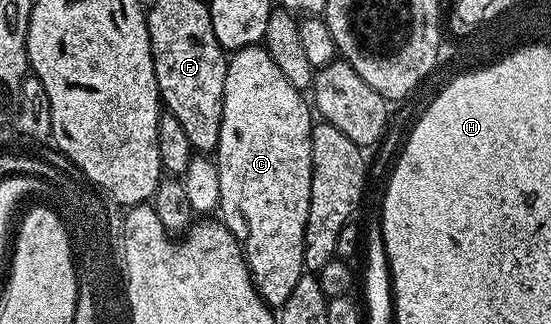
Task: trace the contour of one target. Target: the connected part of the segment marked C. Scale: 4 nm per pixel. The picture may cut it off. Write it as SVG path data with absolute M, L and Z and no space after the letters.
M263 44L259 45L248 45L244 49L237 49L231 54L230 60L228 62L228 78L226 79L226 87L224 88L224 118L220 124L220 144L218 146L218 153L221 153L224 156L224 161L222 160L223 168L226 170L228 168L228 173L232 176L232 181L236 184L236 193L240 196L240 213L244 216L244 225L248 228L248 245L246 241L246 260L248 263L248 268L252 270L253 280L256 282L256 286L259 289L261 296L265 301L268 302L269 306L272 307L283 307L286 302L290 299L294 290L296 290L296 285L300 281L301 277L305 276L306 266L304 263L304 245L307 244L307 227L308 227L308 216L310 215L310 205L312 199L312 127L314 124L314 118L312 118L312 113L314 117L314 109L311 104L308 105L304 102L305 95L299 88L296 88L292 85L291 79L283 73L282 69L279 67L279 64L274 60L271 54L268 52L267 48Z

